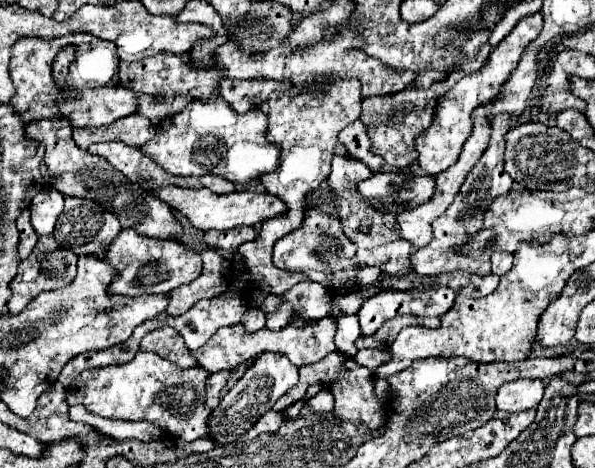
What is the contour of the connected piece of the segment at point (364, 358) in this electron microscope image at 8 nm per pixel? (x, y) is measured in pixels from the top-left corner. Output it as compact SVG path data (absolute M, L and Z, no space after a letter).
M359 350L355 354L355 362L365 366L373 376L377 376L377 368L389 360L391 360L391 354L387 350Z

